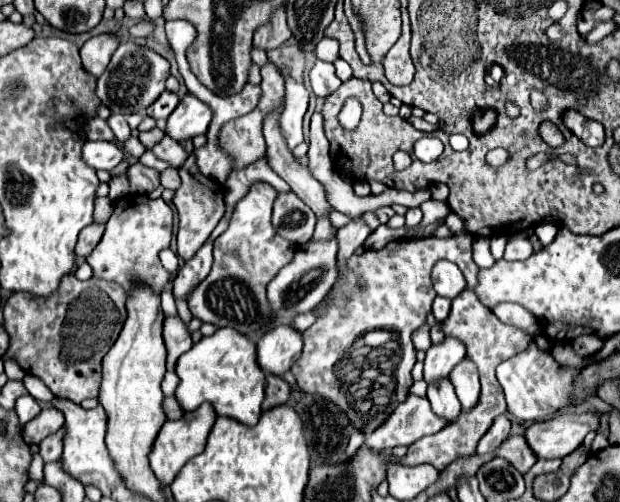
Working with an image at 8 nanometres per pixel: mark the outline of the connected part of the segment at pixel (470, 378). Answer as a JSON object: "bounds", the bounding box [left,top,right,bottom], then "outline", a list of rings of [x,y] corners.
{"bounds":[449,357,479,411],"outline":[[[465,357],[461,363],[457,363],[455,369],[449,373],[449,381],[455,387],[461,407],[465,411],[471,409],[479,397],[479,375],[477,375],[477,367],[473,365],[473,361]]]}

